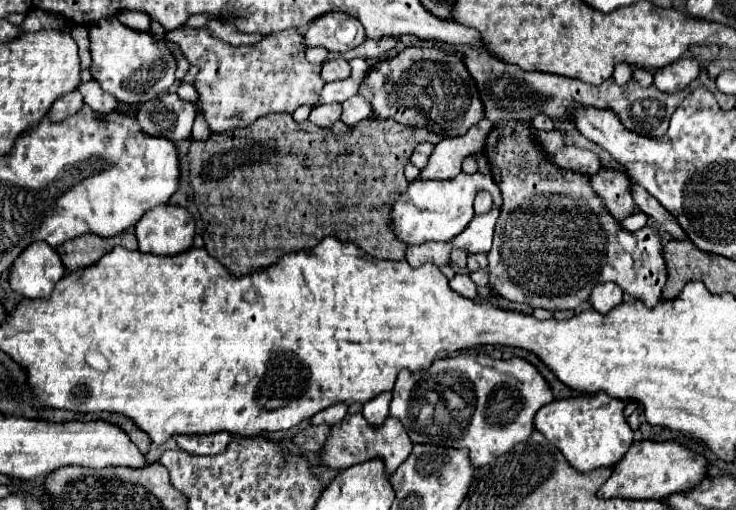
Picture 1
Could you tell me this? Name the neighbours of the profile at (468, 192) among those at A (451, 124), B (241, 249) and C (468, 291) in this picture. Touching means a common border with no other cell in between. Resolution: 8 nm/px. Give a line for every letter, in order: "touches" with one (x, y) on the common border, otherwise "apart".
A: apart
B: touches (390, 217)
C: apart

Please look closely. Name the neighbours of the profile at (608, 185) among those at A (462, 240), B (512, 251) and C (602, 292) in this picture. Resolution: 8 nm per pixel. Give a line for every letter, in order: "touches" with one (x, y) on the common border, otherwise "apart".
A: apart
B: touches (602, 200)
C: apart

